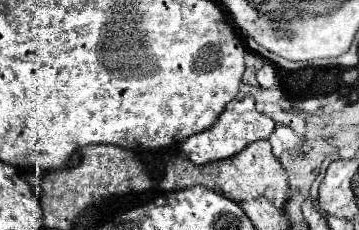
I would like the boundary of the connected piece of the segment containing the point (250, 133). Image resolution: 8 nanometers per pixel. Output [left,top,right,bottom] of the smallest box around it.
[181,95,275,165]

